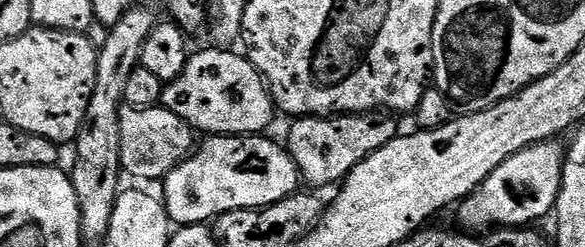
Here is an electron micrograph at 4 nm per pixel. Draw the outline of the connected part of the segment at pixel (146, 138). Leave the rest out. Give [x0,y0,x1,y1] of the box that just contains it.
[120,104,195,179]

